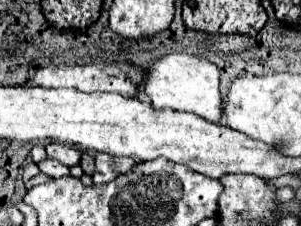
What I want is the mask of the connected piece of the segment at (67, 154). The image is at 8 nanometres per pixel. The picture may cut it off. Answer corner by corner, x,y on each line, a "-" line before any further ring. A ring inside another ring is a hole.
52,142
46,146
46,152
48,152
48,158
56,158
58,162
62,162
66,166
76,166
80,162
80,152
72,146

